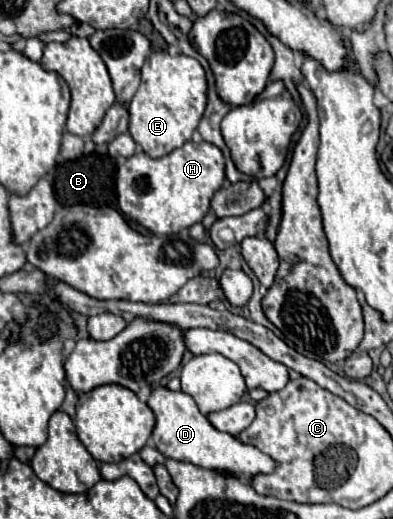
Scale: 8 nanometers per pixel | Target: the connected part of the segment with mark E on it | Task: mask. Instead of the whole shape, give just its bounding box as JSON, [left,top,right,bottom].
[128,53,206,159]

